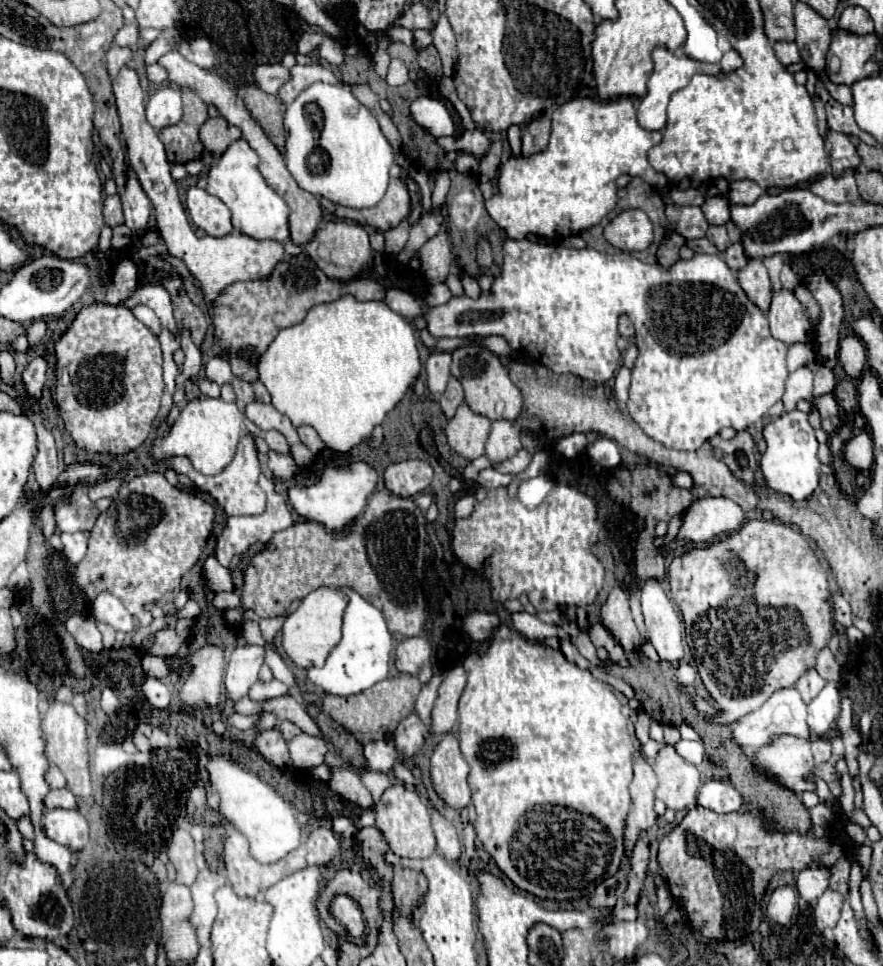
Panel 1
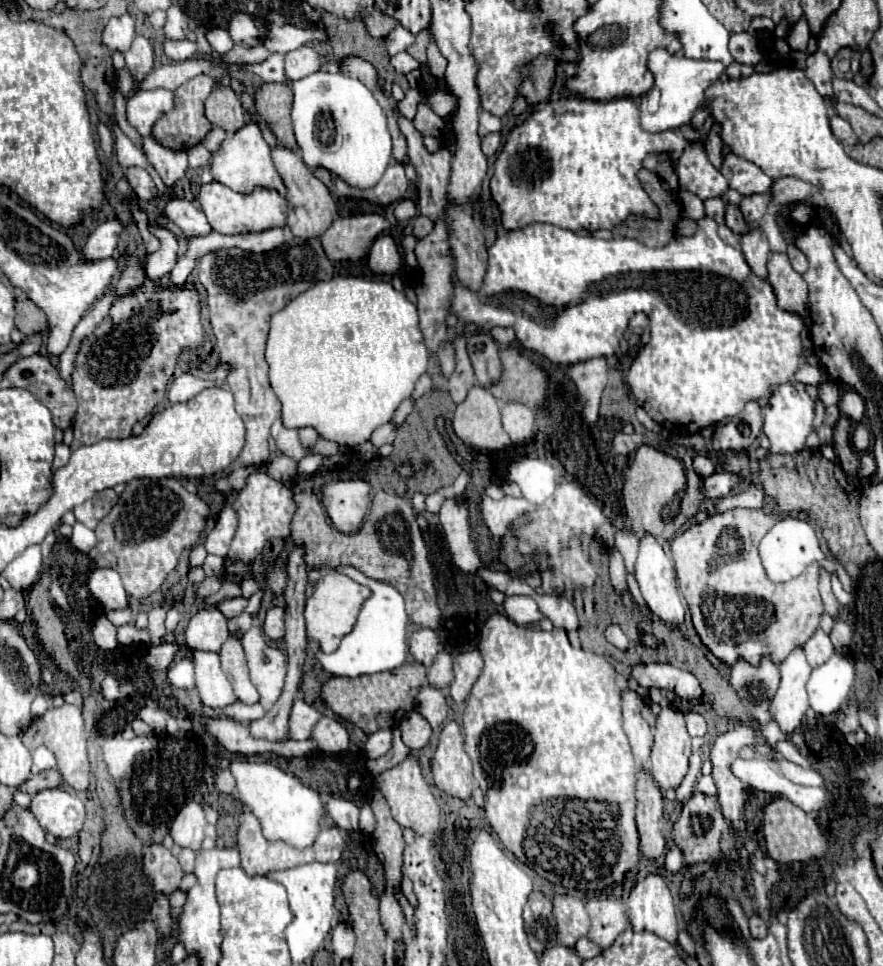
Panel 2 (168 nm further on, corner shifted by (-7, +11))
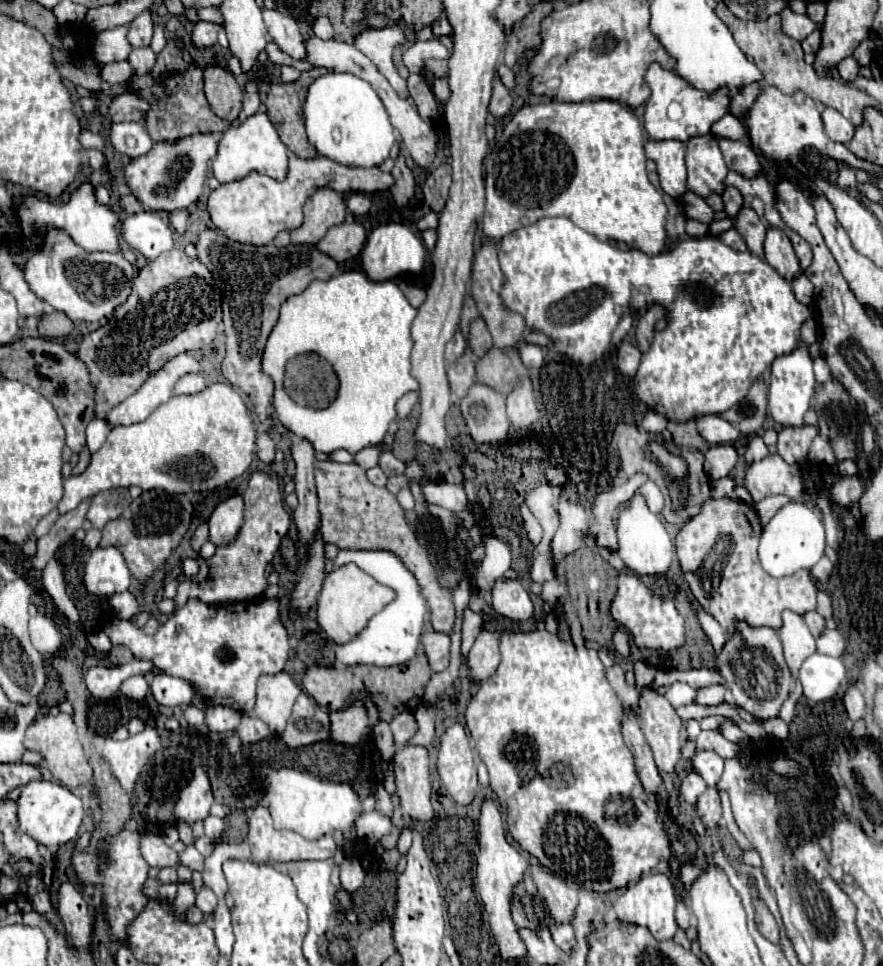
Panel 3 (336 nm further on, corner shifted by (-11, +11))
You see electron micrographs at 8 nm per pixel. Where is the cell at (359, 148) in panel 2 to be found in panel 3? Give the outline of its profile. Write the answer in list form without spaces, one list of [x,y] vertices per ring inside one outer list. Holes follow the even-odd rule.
[[[328,72],[308,86],[304,124],[310,144],[320,156],[352,168],[380,166],[394,146],[394,128],[374,88],[354,74]]]

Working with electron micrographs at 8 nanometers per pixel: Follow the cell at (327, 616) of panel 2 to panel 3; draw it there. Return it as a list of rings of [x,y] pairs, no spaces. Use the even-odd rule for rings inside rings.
[[[346,564],[332,570],[322,584],[322,592],[318,596],[318,624],[320,628],[336,642],[350,642],[372,618],[372,614],[380,612],[388,602],[392,602],[394,590],[378,584],[372,576],[364,574],[356,564]]]

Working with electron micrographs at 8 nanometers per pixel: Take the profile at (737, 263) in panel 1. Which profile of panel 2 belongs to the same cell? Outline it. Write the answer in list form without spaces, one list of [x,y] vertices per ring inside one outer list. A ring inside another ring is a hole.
[[[728,204],[726,206],[726,226],[730,228],[730,230],[734,230],[736,234],[744,234],[744,232],[748,232],[750,228],[746,226],[746,222],[744,222],[744,216],[742,216],[742,212],[740,212],[740,208],[738,206],[734,206],[734,204]]]

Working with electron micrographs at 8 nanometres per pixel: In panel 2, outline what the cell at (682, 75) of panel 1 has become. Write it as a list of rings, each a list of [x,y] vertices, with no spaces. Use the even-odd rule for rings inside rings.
[[[658,48],[648,56],[648,70],[654,74],[654,86],[660,90],[660,104],[656,112],[648,112],[646,100],[642,100],[640,124],[648,132],[664,132],[690,124],[694,112],[700,108],[704,100],[704,92],[714,80],[718,80],[724,74],[726,66],[722,62],[710,60],[688,60],[682,54],[668,54],[664,48]]]

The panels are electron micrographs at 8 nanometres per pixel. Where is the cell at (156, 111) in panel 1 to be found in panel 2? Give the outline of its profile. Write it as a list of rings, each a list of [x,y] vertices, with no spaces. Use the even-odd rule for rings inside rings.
[[[158,88],[148,92],[134,94],[126,104],[126,118],[128,124],[134,126],[142,136],[150,136],[150,128],[154,122],[172,110],[174,92]]]

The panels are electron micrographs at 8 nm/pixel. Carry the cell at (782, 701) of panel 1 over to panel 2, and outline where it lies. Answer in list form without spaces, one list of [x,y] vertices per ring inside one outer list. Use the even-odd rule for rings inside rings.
[[[798,646],[788,654],[784,662],[780,662],[780,688],[772,700],[772,718],[780,724],[784,734],[792,734],[800,724],[808,710],[806,682],[812,668],[804,656],[804,650]]]

